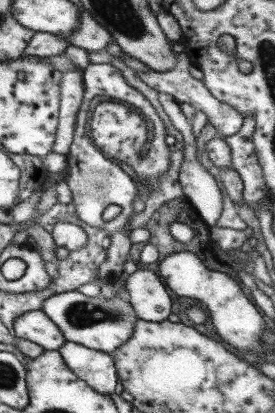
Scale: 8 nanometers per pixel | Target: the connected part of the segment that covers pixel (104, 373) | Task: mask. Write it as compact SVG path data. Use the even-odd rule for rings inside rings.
M64 342L58 352L76 378L84 380L96 392L110 396L112 392L120 390L116 380L116 366L106 352L92 350L76 342Z

